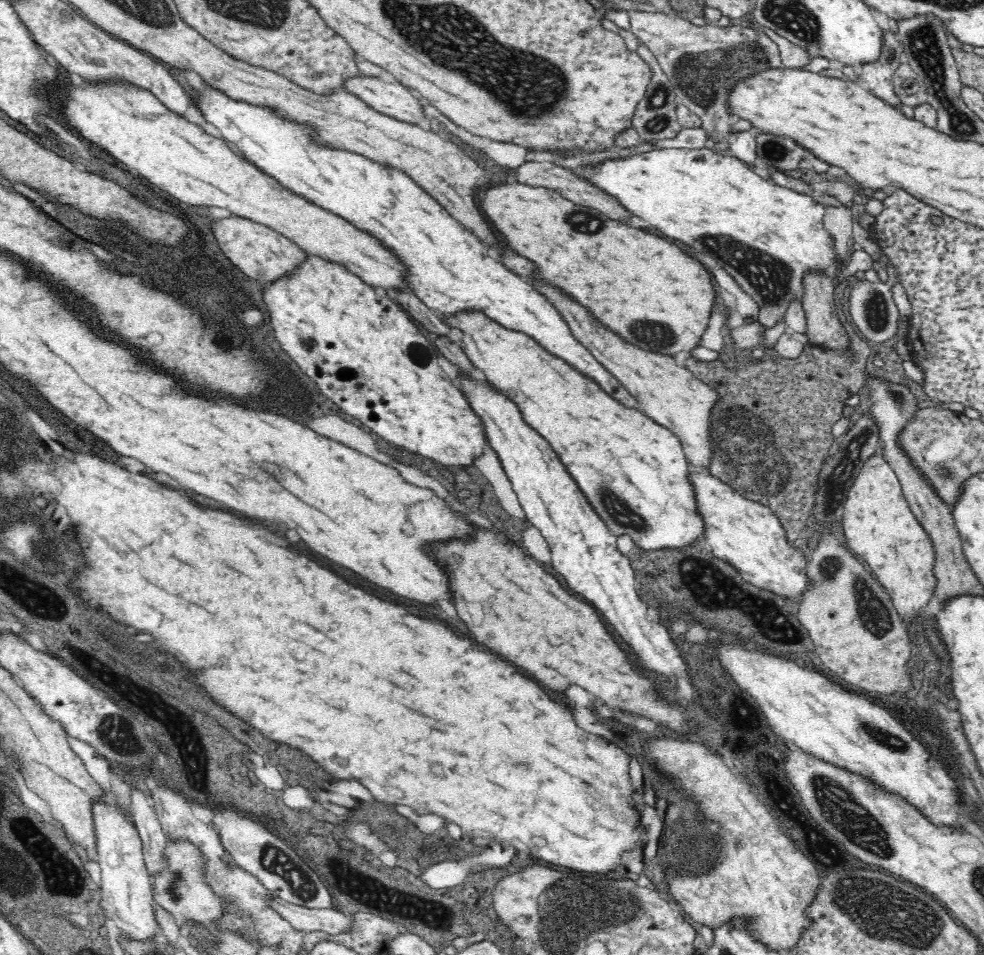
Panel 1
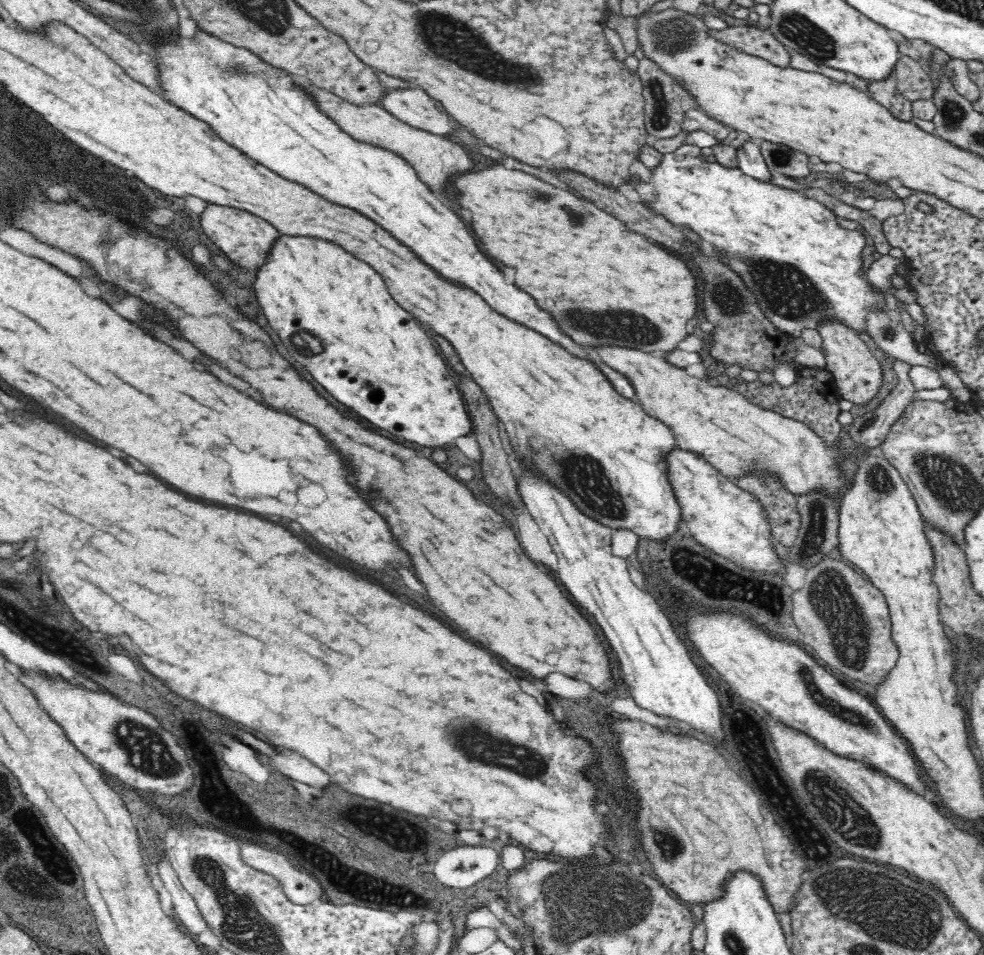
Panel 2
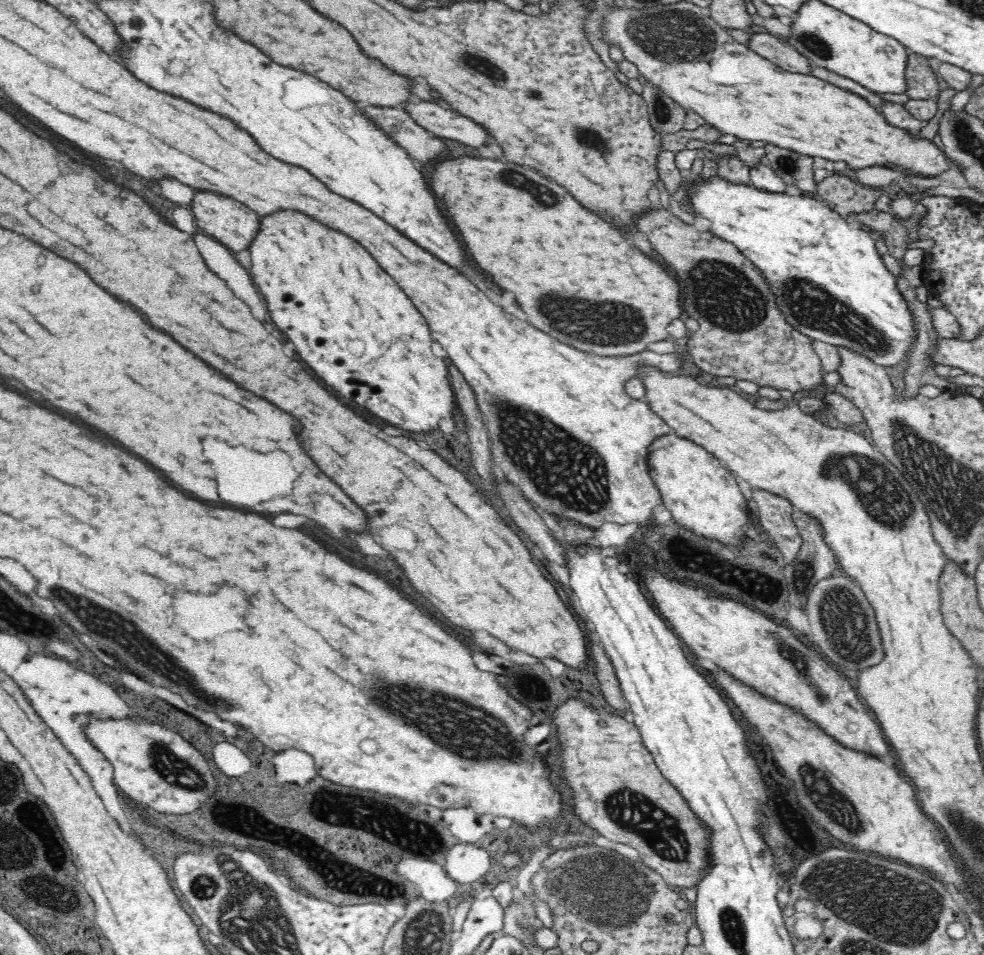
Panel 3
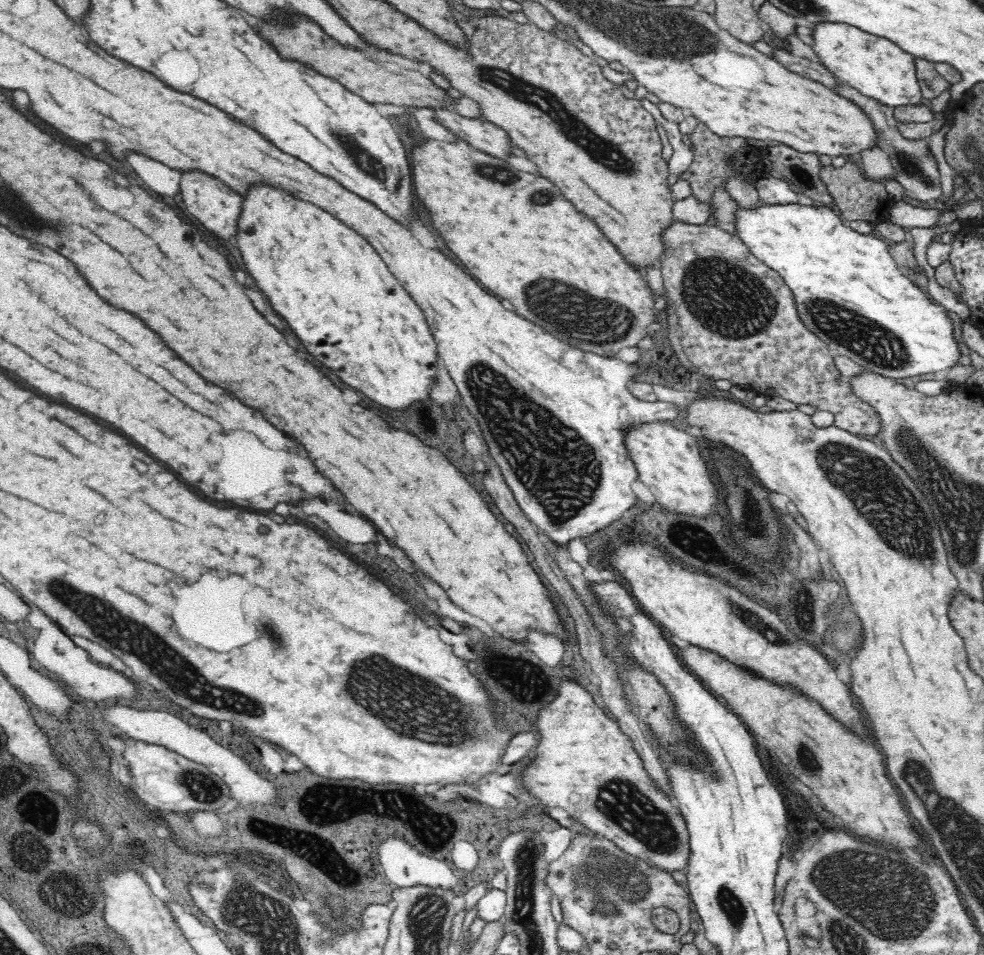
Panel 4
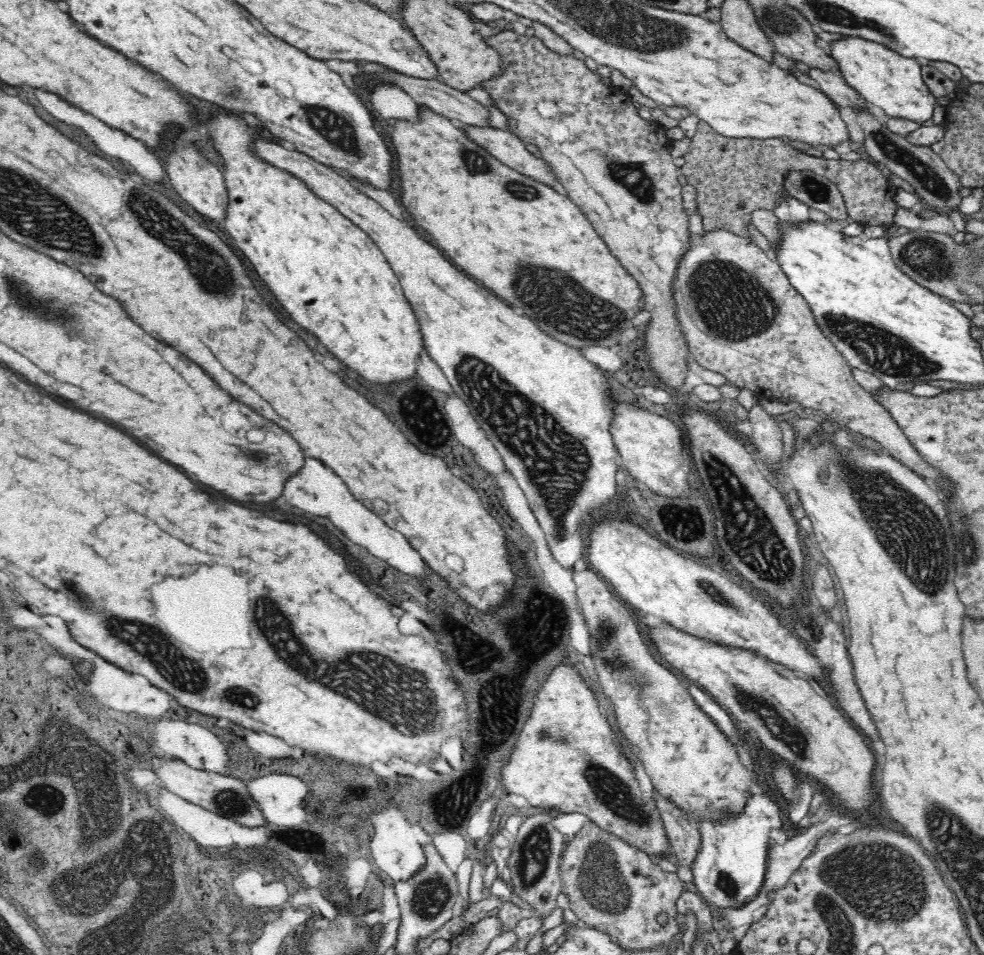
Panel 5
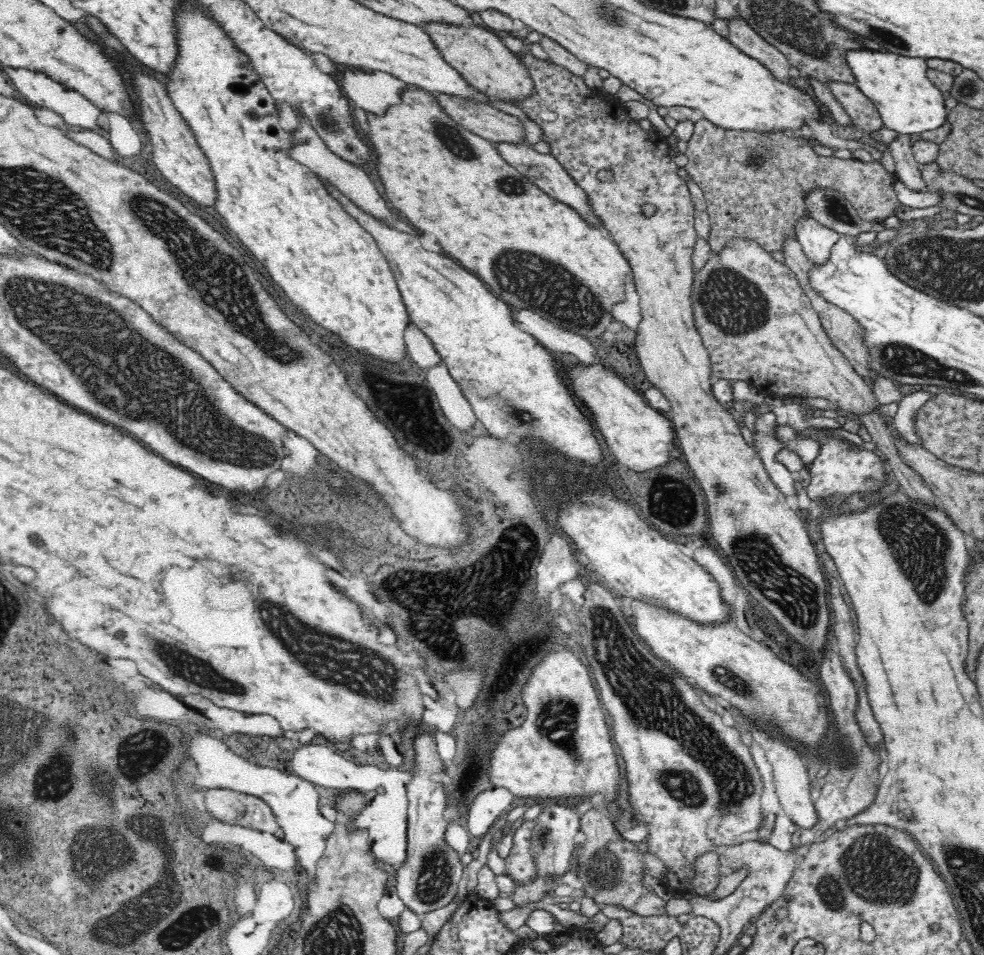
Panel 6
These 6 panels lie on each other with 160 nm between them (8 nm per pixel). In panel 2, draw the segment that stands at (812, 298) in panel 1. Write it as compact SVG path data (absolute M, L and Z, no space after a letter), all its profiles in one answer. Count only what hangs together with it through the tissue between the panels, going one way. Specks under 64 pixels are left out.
M824 322L818 326L817 331L822 336L824 354L826 359L825 368L832 375L840 400L849 400L856 406L868 406L878 392L882 390L882 366L870 352L868 346L855 332L841 322Z

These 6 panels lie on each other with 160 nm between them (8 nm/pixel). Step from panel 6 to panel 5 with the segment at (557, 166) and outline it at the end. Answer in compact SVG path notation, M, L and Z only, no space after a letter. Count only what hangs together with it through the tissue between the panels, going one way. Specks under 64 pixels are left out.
M463 126L463 128L470 139L474 139L478 145L490 151L490 154L502 164L536 182L546 184L560 194L566 194L566 189L560 185L553 166L542 157L536 158L517 134L490 126L486 128Z

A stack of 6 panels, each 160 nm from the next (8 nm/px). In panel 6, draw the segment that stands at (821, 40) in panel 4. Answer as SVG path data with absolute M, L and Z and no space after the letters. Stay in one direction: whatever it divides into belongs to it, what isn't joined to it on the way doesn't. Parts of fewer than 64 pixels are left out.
M867 49L851 52L846 60L856 77L856 86L876 105L888 130L912 136L938 130L948 122L943 92L927 77L925 58Z

